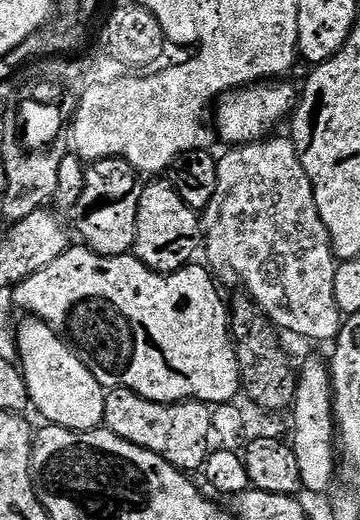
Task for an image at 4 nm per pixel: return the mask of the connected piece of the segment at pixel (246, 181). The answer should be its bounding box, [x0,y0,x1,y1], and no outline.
[202,137,342,343]

